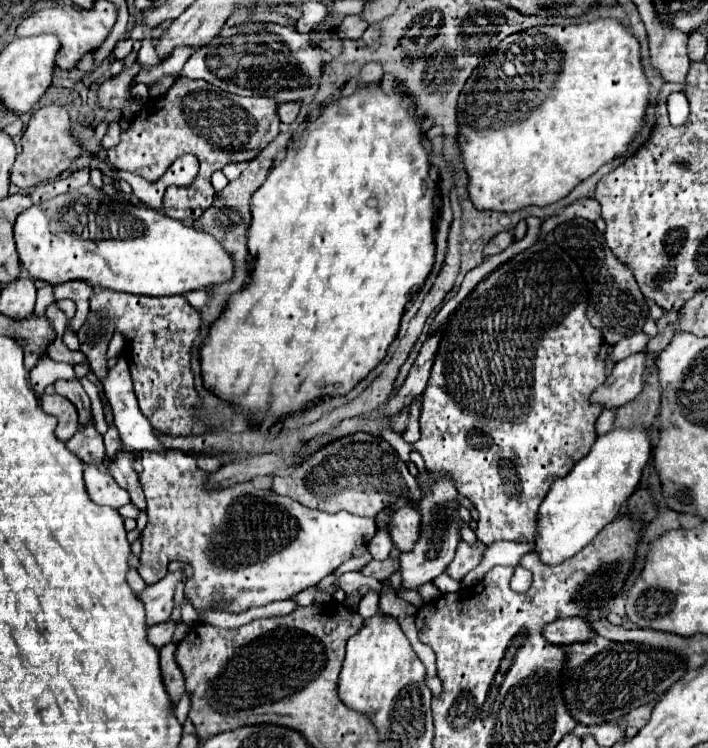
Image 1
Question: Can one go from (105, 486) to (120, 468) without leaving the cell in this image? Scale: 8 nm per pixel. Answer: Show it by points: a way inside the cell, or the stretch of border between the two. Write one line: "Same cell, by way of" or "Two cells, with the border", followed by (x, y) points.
Two cells, with the border (104, 468), (128, 492), (131, 503)

